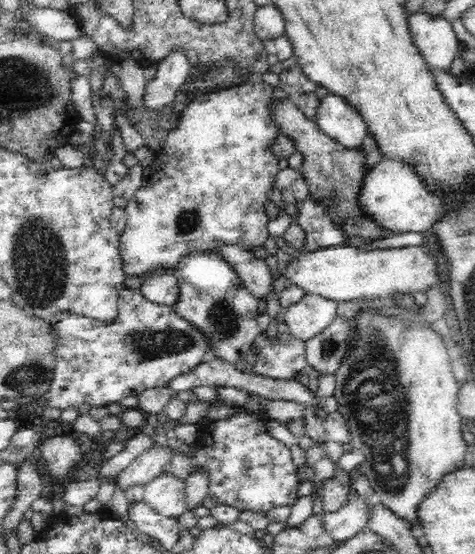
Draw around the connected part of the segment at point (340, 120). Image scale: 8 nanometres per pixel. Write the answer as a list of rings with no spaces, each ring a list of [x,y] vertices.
[[[331,93],[322,98],[314,120],[329,137],[349,148],[361,145],[369,133],[359,109],[353,107],[345,97]]]

